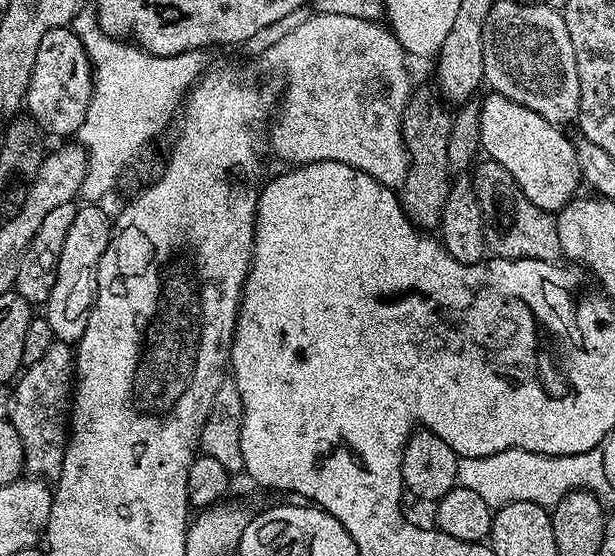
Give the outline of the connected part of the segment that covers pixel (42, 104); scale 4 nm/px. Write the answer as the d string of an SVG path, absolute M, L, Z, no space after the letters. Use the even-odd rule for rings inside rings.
M71 27L50 30L38 45L38 58L34 58L34 74L30 74L27 115L49 137L69 136L78 131L86 118L92 101L92 61L82 46L79 35Z

